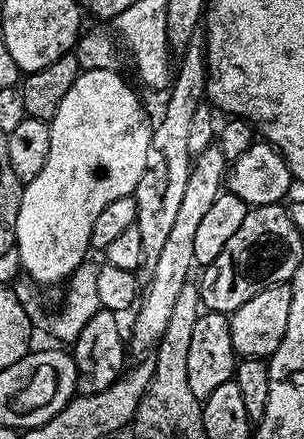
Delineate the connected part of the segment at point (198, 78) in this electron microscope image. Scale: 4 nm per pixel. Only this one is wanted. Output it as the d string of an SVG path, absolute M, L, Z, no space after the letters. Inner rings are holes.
M193 37L188 48L180 55L181 64L176 65L171 78L169 99L165 102L165 115L161 123L152 127L147 144L147 164L143 167L143 176L139 176L139 184L134 188L131 197L137 205L137 221L139 236L143 239L143 252L146 263L154 264L159 260L163 244L179 212L179 203L183 200L183 192L187 188L187 176L191 165L191 155L187 152L187 135L191 116L203 105L205 98L205 44L200 37Z

